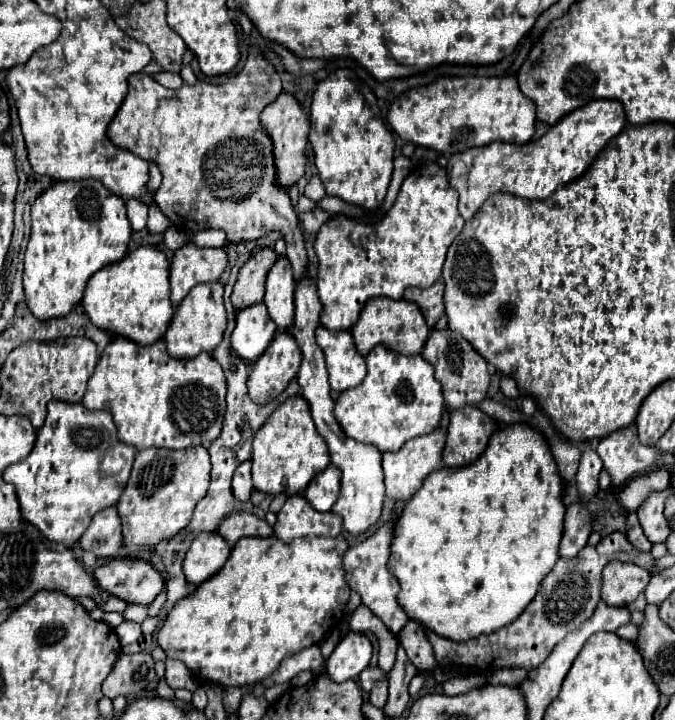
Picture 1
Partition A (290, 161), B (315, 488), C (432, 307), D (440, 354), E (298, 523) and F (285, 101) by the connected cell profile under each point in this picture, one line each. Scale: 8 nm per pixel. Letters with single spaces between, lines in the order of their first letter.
A F
B
C
D
E

